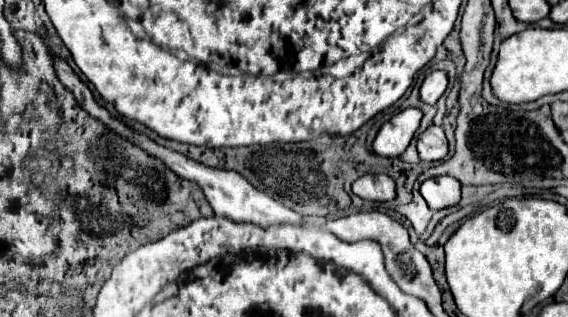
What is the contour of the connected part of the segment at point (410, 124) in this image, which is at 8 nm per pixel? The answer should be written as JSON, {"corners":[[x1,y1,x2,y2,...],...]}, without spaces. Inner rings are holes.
{"corners":[[404,109,398,115,394,115,390,121,386,121,374,143,372,143,372,151,380,157,400,157,406,147,410,145,414,131,418,129,422,119,422,111,420,109]]}

